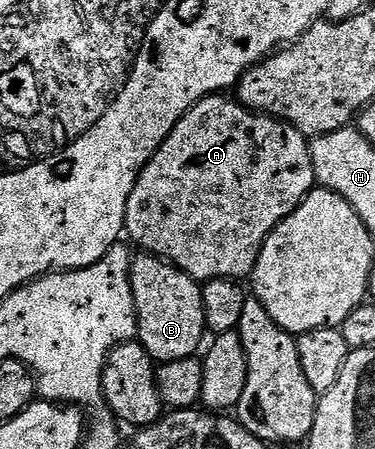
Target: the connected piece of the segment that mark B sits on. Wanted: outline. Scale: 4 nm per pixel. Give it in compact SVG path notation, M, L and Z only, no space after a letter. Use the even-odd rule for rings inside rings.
M141 253L134 258L129 274L131 293L135 297L135 313L137 314L137 339L147 349L149 356L158 364L192 359L198 354L197 346L201 338L207 335L205 330L205 314L203 313L202 284L183 273L172 263L165 262L155 255Z

